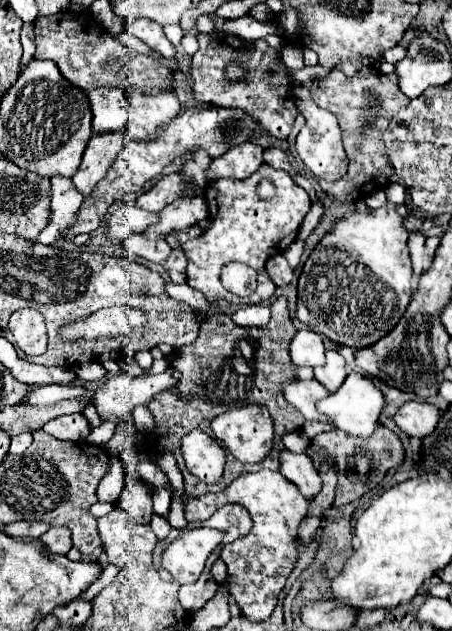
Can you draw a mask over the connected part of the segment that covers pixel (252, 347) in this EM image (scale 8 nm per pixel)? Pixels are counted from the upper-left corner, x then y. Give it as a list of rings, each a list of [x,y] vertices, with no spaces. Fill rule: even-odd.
[[[279,296],[271,306],[271,320],[267,322],[267,326],[243,328],[243,326],[237,326],[229,316],[213,314],[201,324],[199,338],[191,346],[181,346],[179,350],[175,350],[175,352],[179,352],[179,356],[173,360],[171,366],[181,372],[177,390],[187,400],[181,400],[179,396],[167,392],[167,394],[157,394],[149,402],[149,410],[155,418],[155,428],[149,434],[149,440],[153,442],[157,456],[163,456],[165,452],[171,452],[175,456],[177,466],[185,478],[187,494],[195,496],[195,494],[217,492],[217,490],[223,490],[223,486],[227,486],[239,474],[257,472],[261,468],[271,468],[271,470],[279,468],[279,452],[283,450],[281,436],[287,432],[299,430],[305,422],[305,418],[299,414],[299,410],[295,410],[289,402],[285,402],[285,398],[281,394],[281,384],[293,376],[289,344],[291,344],[291,338],[295,336],[295,332],[297,330],[291,320],[287,296]],[[247,404],[267,406],[267,410],[273,418],[273,424],[275,424],[273,450],[259,464],[243,464],[235,458],[229,458],[229,464],[225,464],[223,482],[217,486],[205,486],[201,480],[191,476],[189,470],[185,468],[185,460],[179,450],[181,438],[187,434],[187,430],[195,430],[195,428],[201,428],[203,432],[213,436],[211,426],[209,426],[213,416],[233,410],[237,406],[243,408]]]

